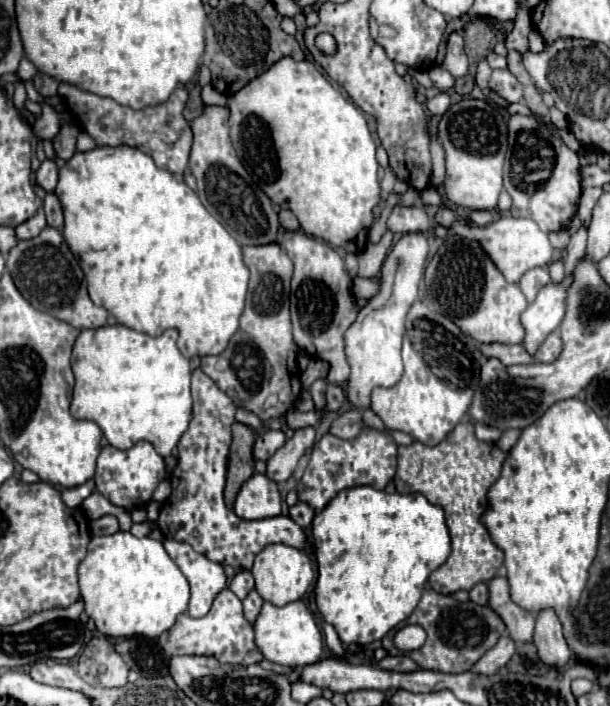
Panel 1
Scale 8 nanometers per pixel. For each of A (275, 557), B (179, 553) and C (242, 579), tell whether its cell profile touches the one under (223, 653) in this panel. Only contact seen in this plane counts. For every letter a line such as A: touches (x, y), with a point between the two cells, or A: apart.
A: apart
B: touches (209, 608)
C: touches (234, 593)

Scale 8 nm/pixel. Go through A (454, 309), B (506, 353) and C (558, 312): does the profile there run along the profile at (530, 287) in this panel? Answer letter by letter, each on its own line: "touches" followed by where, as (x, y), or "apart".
A: touches (522, 293)
B: apart
C: touches (538, 291)

